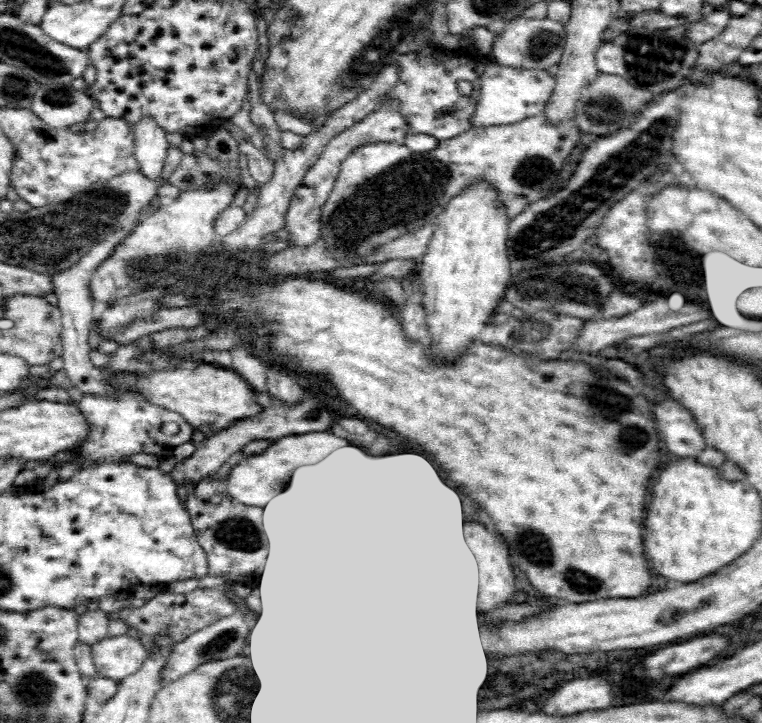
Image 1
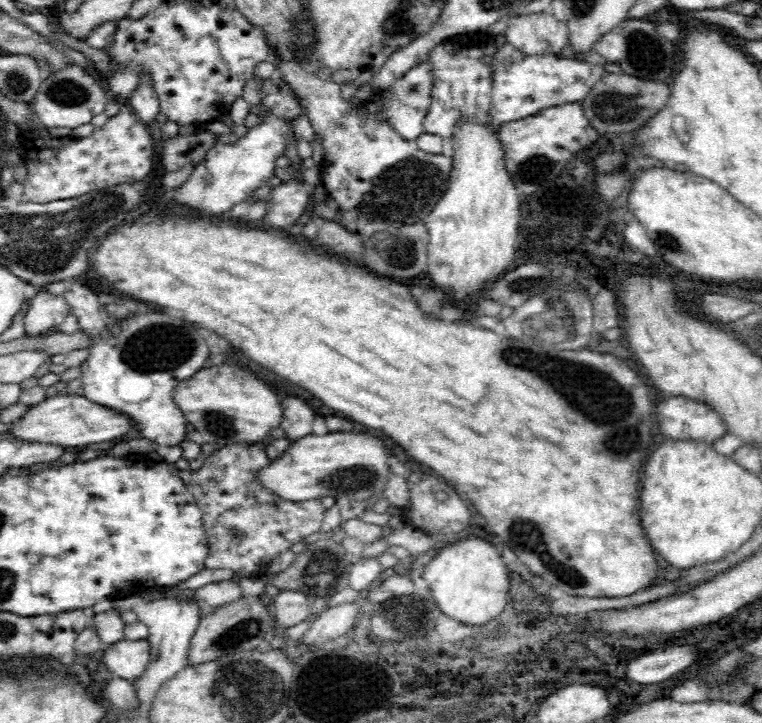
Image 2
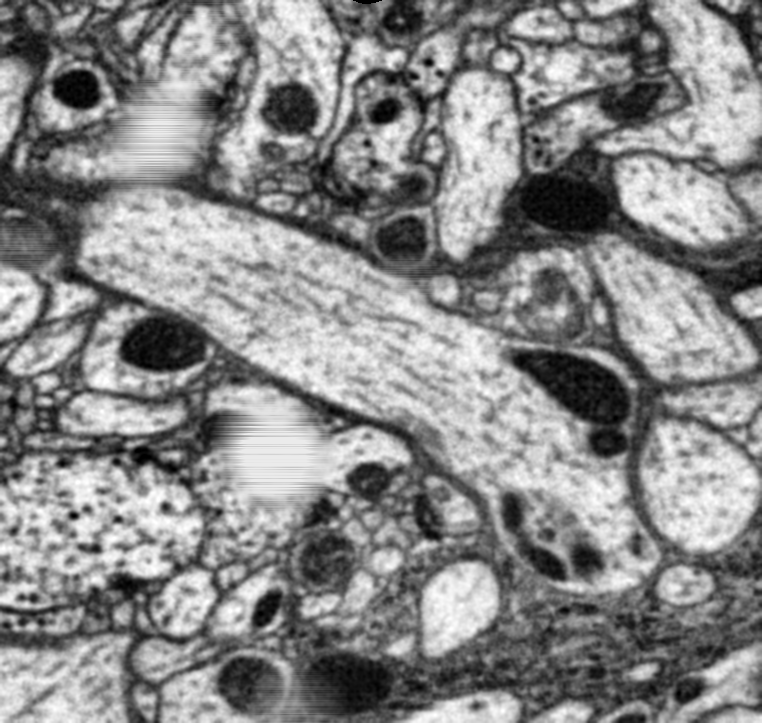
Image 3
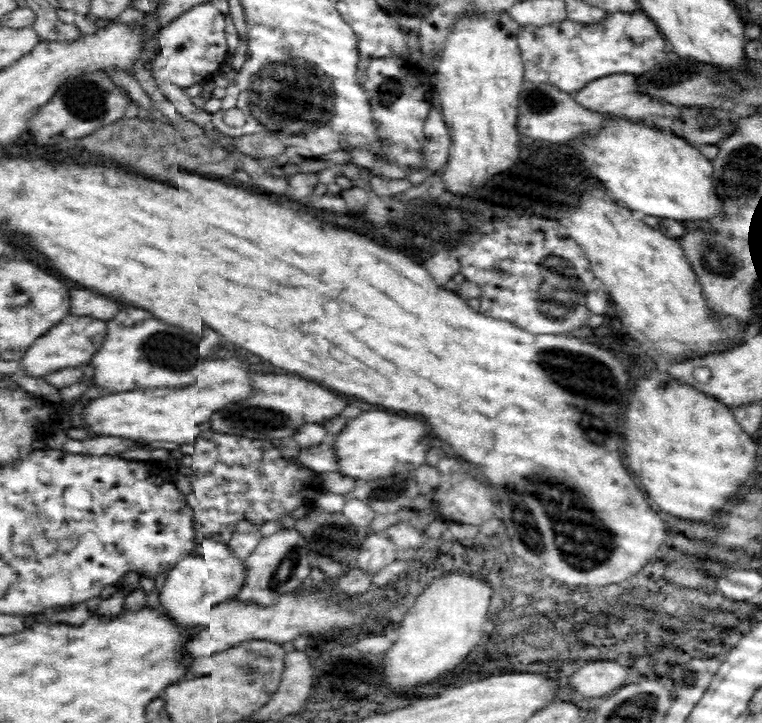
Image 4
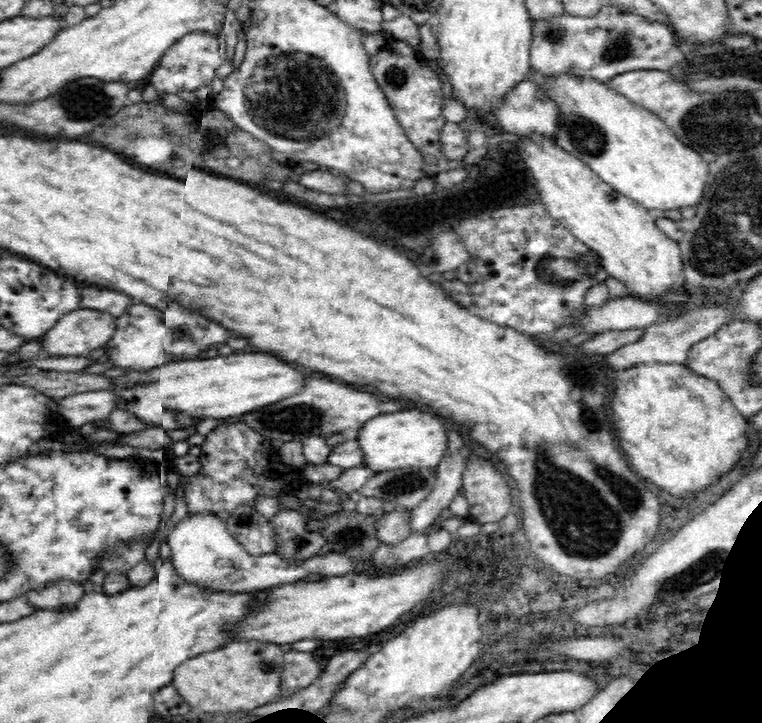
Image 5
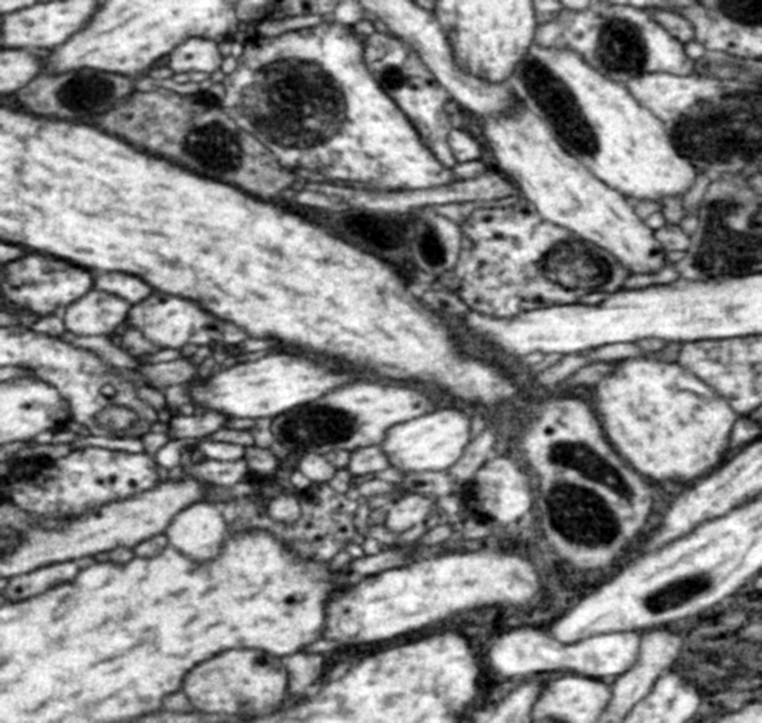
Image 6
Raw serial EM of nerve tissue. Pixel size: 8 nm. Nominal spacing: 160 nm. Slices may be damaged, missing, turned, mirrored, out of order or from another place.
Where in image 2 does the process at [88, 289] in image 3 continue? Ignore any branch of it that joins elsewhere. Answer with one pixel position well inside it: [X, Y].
[46, 312]

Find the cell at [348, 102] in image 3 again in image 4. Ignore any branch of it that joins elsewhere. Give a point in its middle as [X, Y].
[379, 36]

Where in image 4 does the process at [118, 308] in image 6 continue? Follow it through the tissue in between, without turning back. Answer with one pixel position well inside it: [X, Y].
[70, 344]

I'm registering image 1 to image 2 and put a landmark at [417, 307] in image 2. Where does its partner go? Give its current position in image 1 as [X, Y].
[417, 307]

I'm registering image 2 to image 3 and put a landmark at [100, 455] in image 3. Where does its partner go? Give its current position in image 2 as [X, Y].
[100, 455]

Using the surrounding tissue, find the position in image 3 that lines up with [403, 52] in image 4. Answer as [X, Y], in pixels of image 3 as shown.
[404, 62]

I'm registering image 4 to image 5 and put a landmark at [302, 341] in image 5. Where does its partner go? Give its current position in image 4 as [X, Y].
[300, 339]

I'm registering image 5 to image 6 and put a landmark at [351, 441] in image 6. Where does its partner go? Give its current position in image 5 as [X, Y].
[352, 433]

